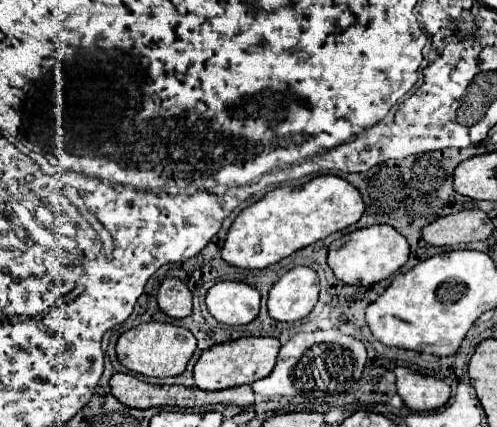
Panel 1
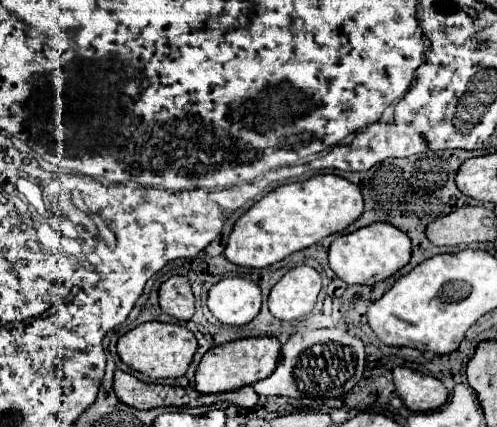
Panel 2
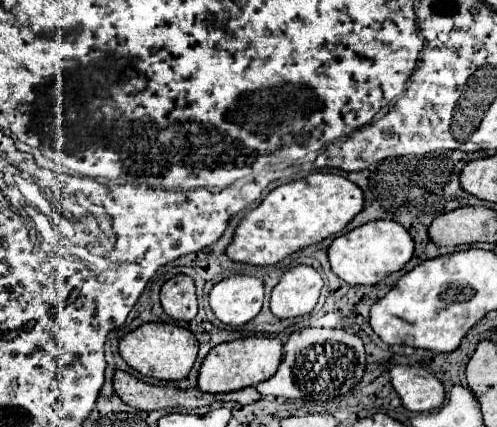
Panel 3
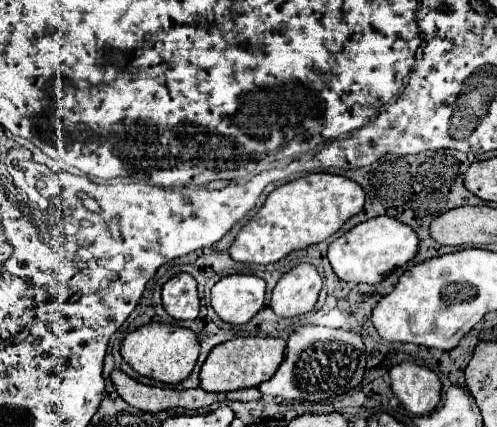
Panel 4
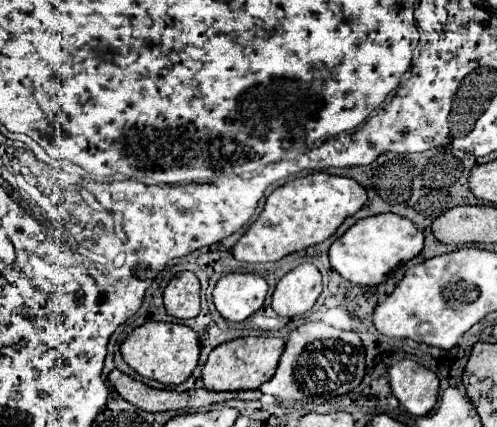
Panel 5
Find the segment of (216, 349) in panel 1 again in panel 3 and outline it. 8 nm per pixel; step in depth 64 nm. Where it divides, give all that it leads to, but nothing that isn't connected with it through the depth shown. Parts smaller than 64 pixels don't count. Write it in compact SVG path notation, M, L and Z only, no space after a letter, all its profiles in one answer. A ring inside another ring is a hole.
M238 338L232 342L224 342L216 348L212 348L208 352L208 356L204 358L202 366L200 366L200 374L198 374L198 388L202 392L234 392L234 390L242 390L246 386L256 386L268 378L274 376L274 372L278 370L278 364L282 360L282 340L280 338Z

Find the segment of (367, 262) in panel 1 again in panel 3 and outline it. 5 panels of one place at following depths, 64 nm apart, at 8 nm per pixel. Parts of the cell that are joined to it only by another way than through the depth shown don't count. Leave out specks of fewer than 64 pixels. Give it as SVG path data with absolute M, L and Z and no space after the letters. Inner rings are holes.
M394 220L366 222L350 230L348 234L334 238L334 242L328 248L328 260L332 272L352 286L382 282L388 274L402 270L406 262L412 258L412 254L414 254L414 240L410 232Z

